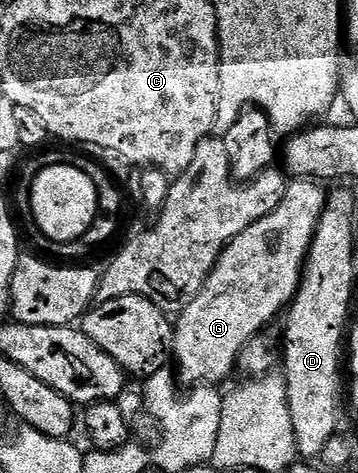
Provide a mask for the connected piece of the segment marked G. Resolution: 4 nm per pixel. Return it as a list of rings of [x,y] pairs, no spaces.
[[[296,179],[289,182],[286,197],[282,197],[282,205],[274,209],[266,217],[262,217],[250,229],[246,229],[224,248],[218,257],[208,280],[202,285],[198,297],[186,305],[174,323],[172,336],[172,353],[174,367],[178,372],[181,384],[189,383],[189,388],[201,384],[220,385],[223,379],[237,370],[240,355],[244,347],[255,335],[261,334],[264,327],[276,314],[283,312],[291,304],[296,291],[300,288],[300,276],[304,269],[304,261],[308,258],[308,246],[316,232],[318,221],[324,212],[326,191],[319,182],[311,179]]]

